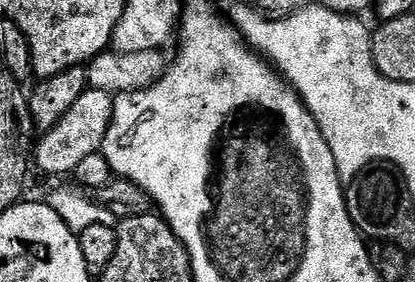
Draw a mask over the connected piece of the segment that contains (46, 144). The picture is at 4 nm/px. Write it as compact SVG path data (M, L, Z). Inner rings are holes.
M87 88L69 107L69 111L52 129L42 134L38 138L33 149L33 161L39 164L39 169L43 173L48 173L51 177L63 177L74 174L75 168L89 155L100 152L103 147L103 140L111 126L115 101L112 94L100 89ZM40 140L40 141L39 141Z

